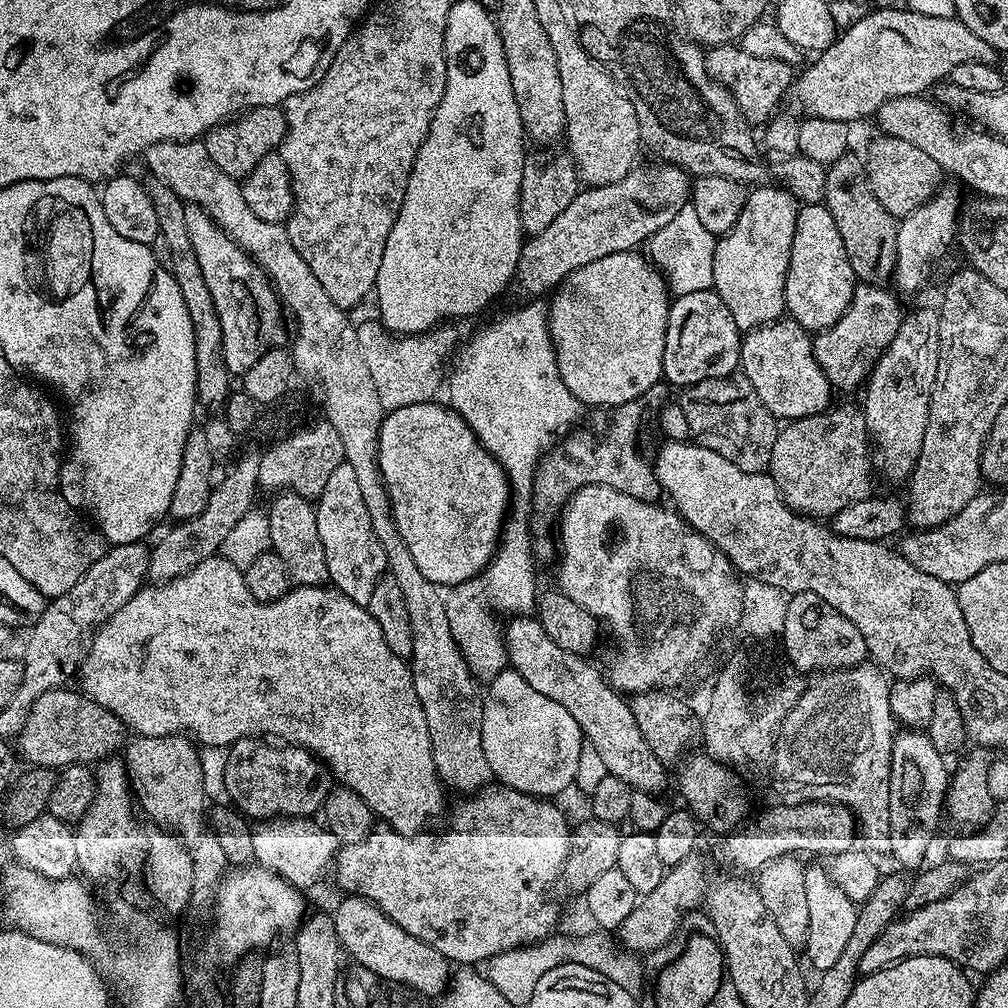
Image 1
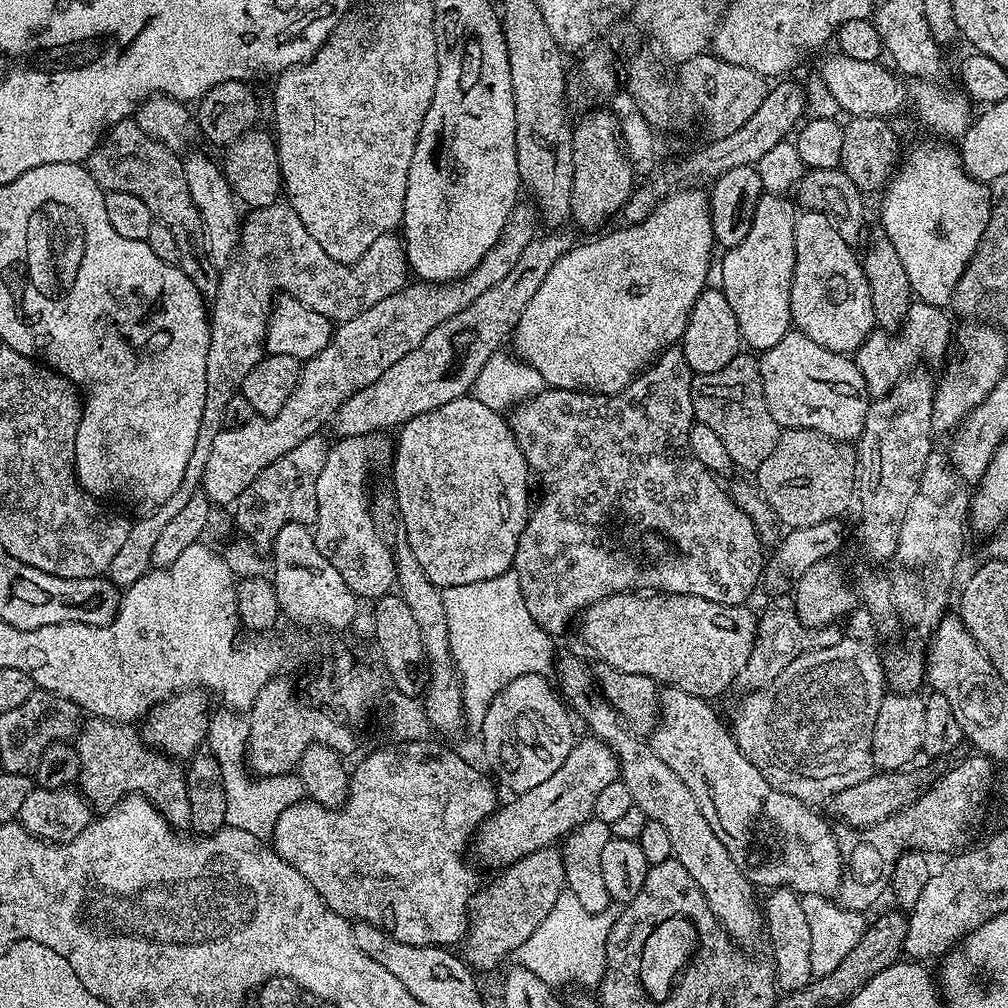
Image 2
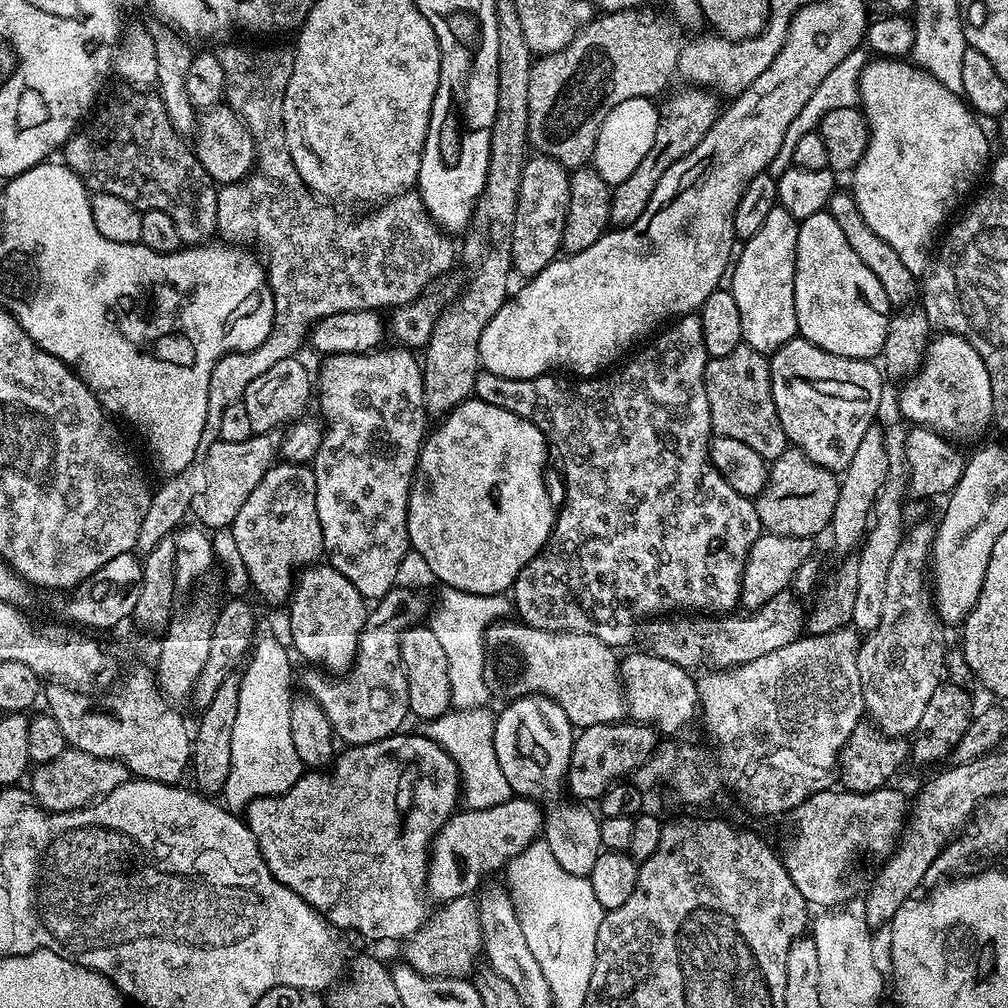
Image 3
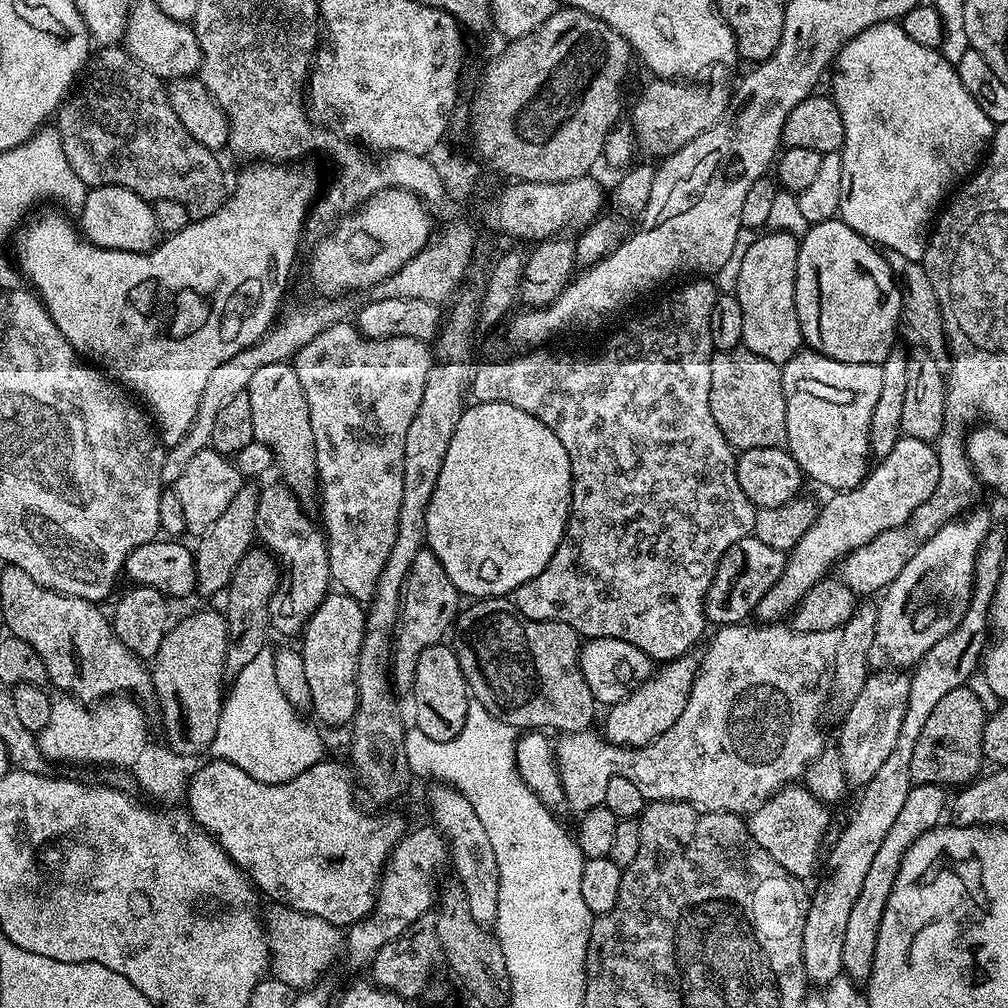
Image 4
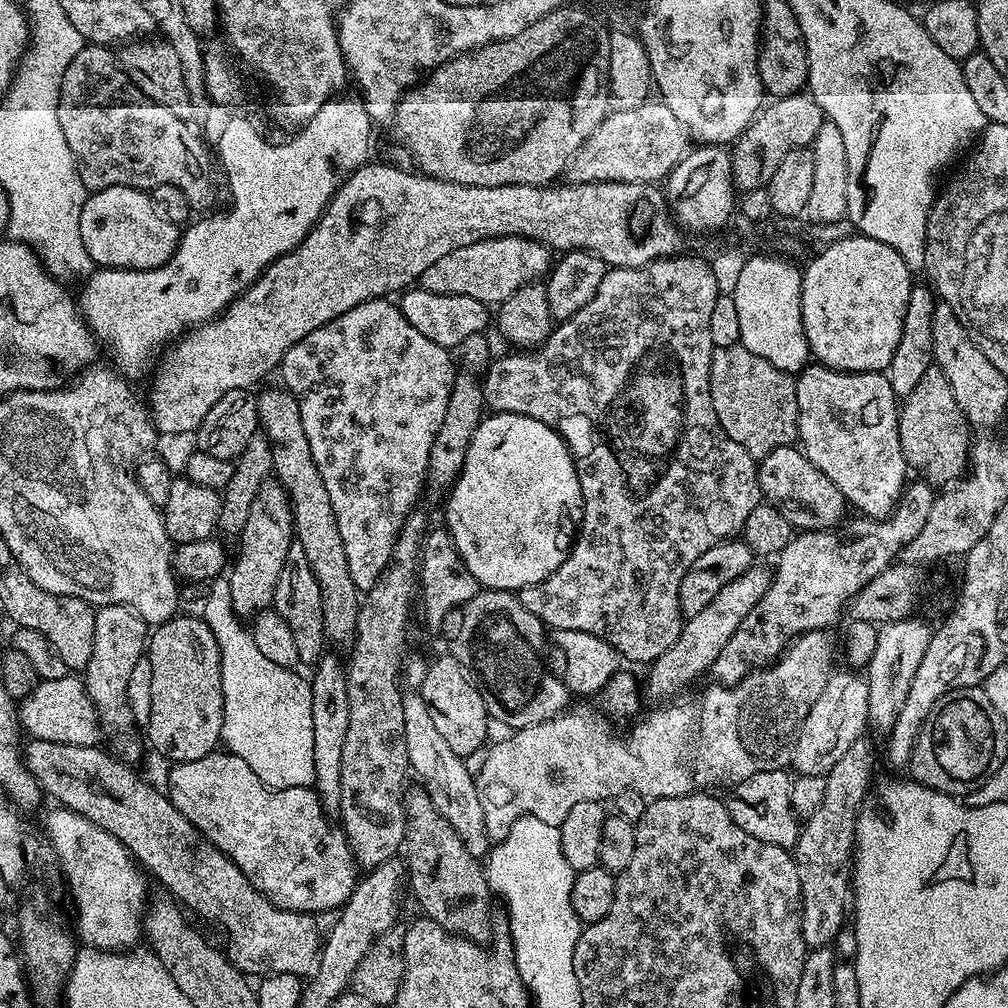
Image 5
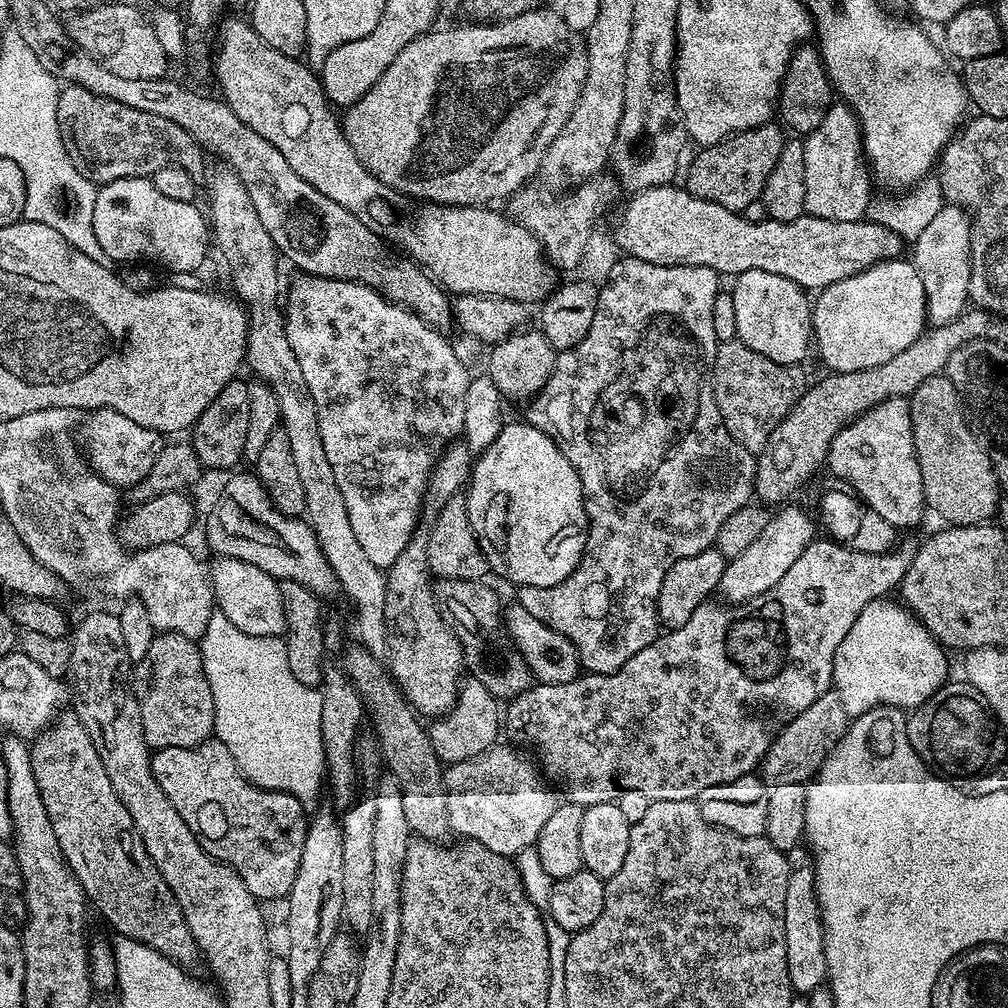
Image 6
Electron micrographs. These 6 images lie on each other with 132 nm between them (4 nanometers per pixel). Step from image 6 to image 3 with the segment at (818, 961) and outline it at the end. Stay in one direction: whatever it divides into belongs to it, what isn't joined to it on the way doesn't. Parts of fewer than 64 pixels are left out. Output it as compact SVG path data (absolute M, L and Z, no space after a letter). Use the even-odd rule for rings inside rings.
M935 523L916 524L905 531L904 539L900 541L898 551L890 562L890 578L886 578L886 603L882 606L882 622L878 622L876 629L863 637L858 650L858 674L862 678L864 711L867 719L885 736L904 738L915 733L934 690L940 685L946 672L946 628L930 603L930 580L926 575L930 568L932 540L936 536L936 527Z

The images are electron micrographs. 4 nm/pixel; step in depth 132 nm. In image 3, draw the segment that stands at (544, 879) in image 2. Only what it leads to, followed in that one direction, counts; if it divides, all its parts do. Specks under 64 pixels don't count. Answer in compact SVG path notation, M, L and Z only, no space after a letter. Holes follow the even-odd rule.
M472 896L445 900L431 913L424 925L403 941L403 963L423 976L441 976L463 980L473 975L484 947L480 929L480 905Z

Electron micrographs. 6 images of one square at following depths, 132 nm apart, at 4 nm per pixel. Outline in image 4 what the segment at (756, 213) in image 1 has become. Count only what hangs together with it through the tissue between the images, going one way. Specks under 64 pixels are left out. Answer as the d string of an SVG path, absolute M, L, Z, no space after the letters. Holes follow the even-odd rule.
M768 230L757 235L753 244L743 249L738 260L742 271L738 273L734 294L738 298L738 306L742 306L743 347L781 366L802 348L800 323L794 306L799 249L797 237Z

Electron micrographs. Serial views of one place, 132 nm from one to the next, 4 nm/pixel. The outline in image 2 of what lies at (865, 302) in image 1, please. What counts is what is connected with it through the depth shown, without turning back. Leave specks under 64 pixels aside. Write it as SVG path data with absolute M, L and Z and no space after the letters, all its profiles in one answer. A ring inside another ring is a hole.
M913 302L904 323L895 332L876 330L865 338L862 346L856 349L854 359L866 382L869 397L886 395L906 375L906 370L915 365L912 364L915 360L943 361L949 355L954 340L954 323L953 317L946 313L944 308Z

